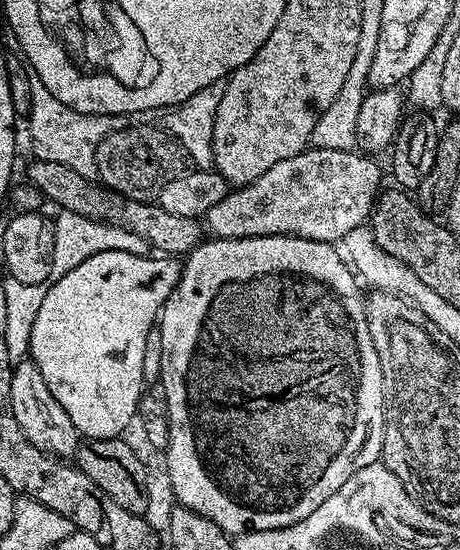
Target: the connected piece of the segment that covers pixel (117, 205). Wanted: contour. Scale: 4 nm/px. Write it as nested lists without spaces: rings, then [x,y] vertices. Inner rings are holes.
[[[40,158],[31,163],[25,176],[28,182],[43,193],[47,203],[55,202],[56,205],[62,206],[58,208],[63,211],[123,226],[128,232],[143,238],[155,251],[166,256],[185,256],[203,241],[204,226],[199,219],[175,216],[153,201],[137,202],[135,198],[125,199],[122,195],[103,188],[87,175],[76,172],[68,164],[60,164],[56,160]]]

